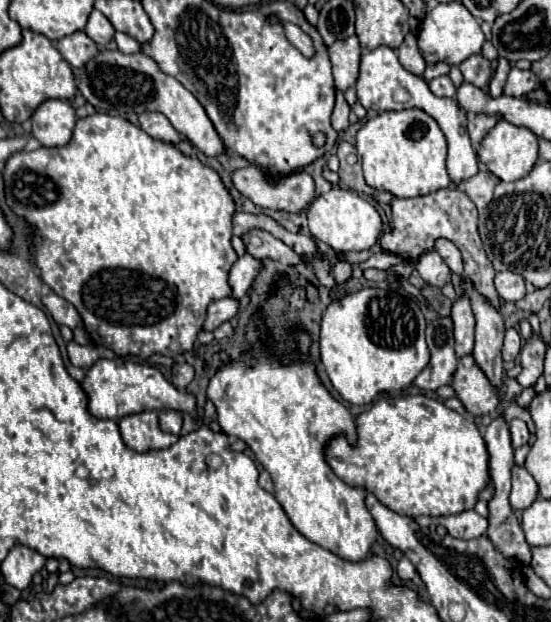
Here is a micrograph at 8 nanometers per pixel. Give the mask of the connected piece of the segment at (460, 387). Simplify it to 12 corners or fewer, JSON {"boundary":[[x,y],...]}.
{"boundary":[[471,355],[459,359],[453,389],[471,415],[499,405],[497,389]]}

